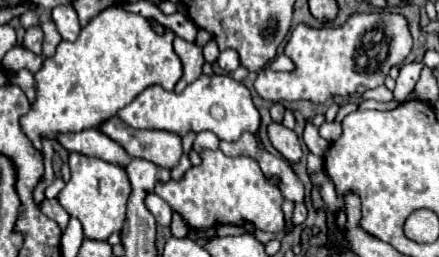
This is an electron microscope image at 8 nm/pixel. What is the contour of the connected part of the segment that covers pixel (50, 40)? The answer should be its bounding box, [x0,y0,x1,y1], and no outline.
[40,18,62,58]

